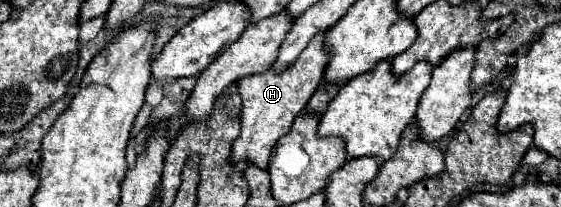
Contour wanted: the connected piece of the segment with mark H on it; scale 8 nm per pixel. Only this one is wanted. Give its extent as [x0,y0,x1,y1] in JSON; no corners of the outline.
[230,31,328,169]

